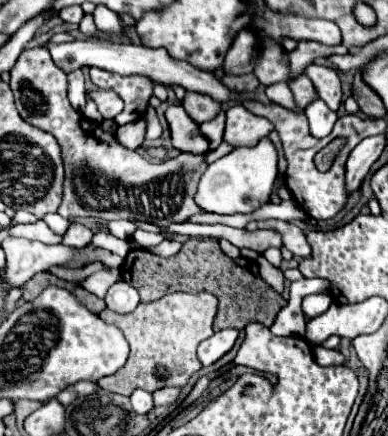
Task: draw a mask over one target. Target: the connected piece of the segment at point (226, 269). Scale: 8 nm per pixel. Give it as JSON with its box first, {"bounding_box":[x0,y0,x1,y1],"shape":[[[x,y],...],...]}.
{"bounding_box":[123,238,287,331],"shape":[[[189,238],[183,243],[181,253],[171,259],[159,257],[147,249],[131,249],[123,263],[123,279],[139,291],[141,301],[155,301],[173,291],[213,293],[219,299],[215,331],[225,327],[243,329],[249,321],[259,321],[265,327],[271,327],[275,315],[287,305],[287,301],[261,279],[255,261],[248,261],[245,265],[241,265],[240,261],[241,257],[233,260],[223,255],[216,239]]]}

